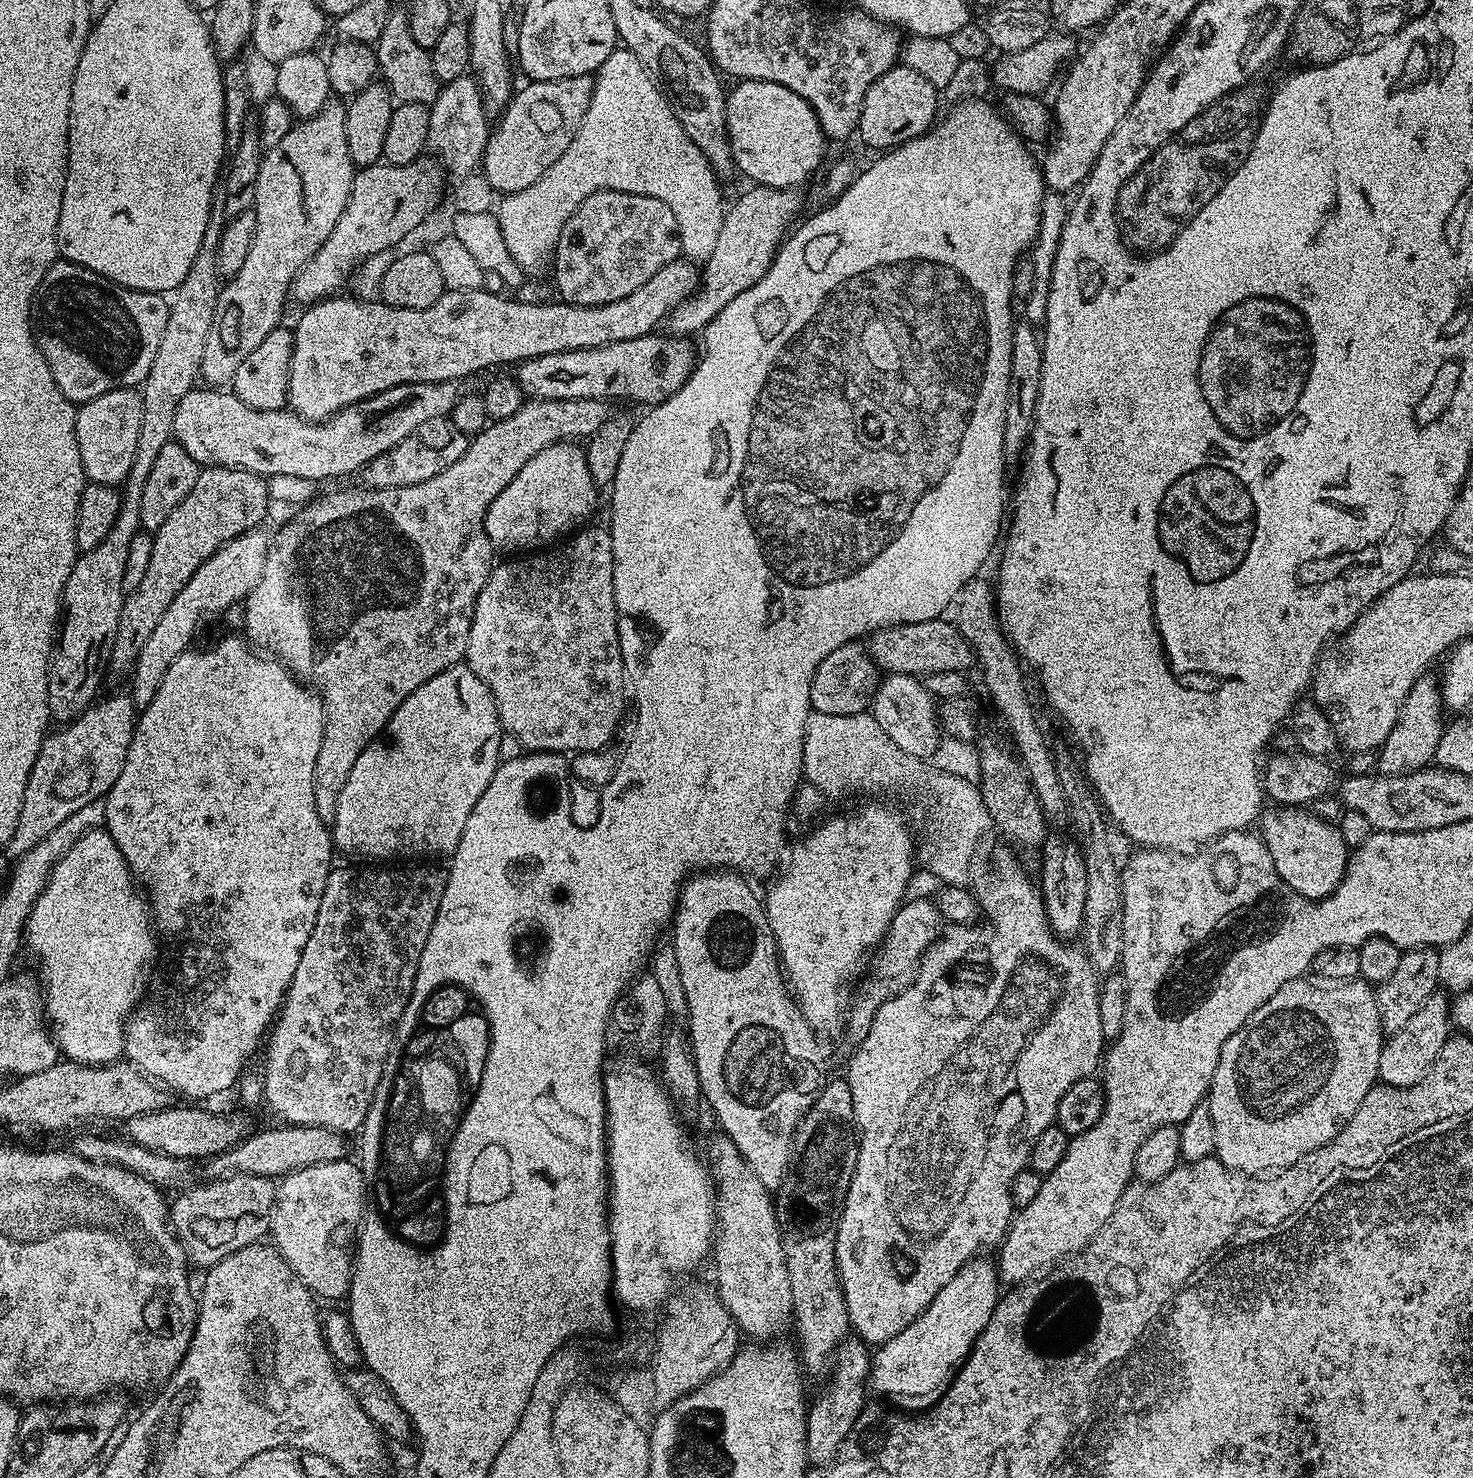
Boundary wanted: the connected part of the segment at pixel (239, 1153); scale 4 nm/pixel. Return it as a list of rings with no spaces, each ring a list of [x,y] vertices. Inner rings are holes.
[[[301,1124],[277,1125],[260,1132],[253,1131],[229,1151],[209,1157],[204,1164],[206,1176],[211,1179],[220,1179],[221,1176],[244,1172],[255,1176],[283,1178],[306,1166],[340,1161],[349,1155],[347,1137],[341,1132],[332,1131],[328,1127],[302,1126]]]

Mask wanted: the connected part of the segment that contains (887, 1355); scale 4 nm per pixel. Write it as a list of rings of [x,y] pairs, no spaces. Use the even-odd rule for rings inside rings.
[[[977,1258],[964,1264],[962,1270],[938,1290],[934,1302],[930,1302],[919,1318],[871,1353],[871,1391],[892,1400],[913,1400],[924,1405],[943,1393],[950,1377],[967,1360],[982,1330],[986,1330],[1002,1299],[997,1265],[984,1259]]]

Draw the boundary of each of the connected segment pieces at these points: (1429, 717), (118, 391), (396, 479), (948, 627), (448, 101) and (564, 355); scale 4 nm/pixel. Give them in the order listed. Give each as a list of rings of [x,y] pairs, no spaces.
[[[1425,674],[1414,682],[1414,686],[1410,690],[1410,694],[1406,694],[1406,698],[1400,707],[1398,714],[1398,722],[1394,726],[1394,730],[1390,730],[1390,734],[1386,738],[1386,742],[1380,745],[1378,749],[1378,772],[1382,776],[1404,776],[1408,772],[1417,772],[1423,768],[1429,767],[1435,761],[1436,751],[1438,750],[1438,742],[1442,738],[1446,727],[1446,720],[1440,715],[1445,715],[1446,709],[1444,701],[1440,695],[1440,686],[1437,677],[1432,674]]]
[[[115,388],[90,402],[79,405],[76,410],[76,437],[84,459],[85,477],[93,484],[123,485],[134,463],[134,450],[138,450],[138,430],[142,430],[143,395],[136,388]]]
[[[430,418],[430,422],[422,422],[422,426],[418,426],[418,430],[414,430],[414,434],[410,434],[398,446],[359,469],[359,483],[366,488],[401,488],[426,482],[426,478],[434,478],[434,474],[442,474],[442,470],[454,466],[454,462],[466,454],[469,443],[470,437],[462,434],[451,419]]]
[[[947,619],[927,620],[926,622],[910,622],[909,624],[889,624],[886,628],[877,628],[866,640],[866,651],[871,656],[873,662],[881,673],[897,673],[912,675],[922,678],[928,673],[950,671],[969,671],[968,667],[973,667],[973,648],[968,644],[967,638],[957,628],[955,623],[947,624]]]
[[[465,74],[454,82],[443,85],[430,109],[427,147],[436,151],[435,159],[442,165],[443,171],[449,177],[456,176],[455,178],[475,173],[483,161],[490,135],[490,113],[484,107],[484,95],[480,92],[475,75]]]
[[[649,334],[597,348],[555,352],[523,361],[515,369],[514,378],[520,383],[525,397],[533,400],[637,400],[643,406],[655,406],[670,398],[690,378],[692,369],[698,363],[698,352],[692,349],[692,343],[691,339],[679,336]]]

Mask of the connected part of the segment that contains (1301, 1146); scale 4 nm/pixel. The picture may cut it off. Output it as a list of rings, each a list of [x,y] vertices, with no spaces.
[[[1308,978],[1286,982],[1286,986],[1282,986],[1282,990],[1274,994],[1274,998],[1258,1006],[1258,1010],[1254,1010],[1254,1014],[1250,1014],[1248,1021],[1222,1046],[1218,1066],[1212,1075],[1212,1084],[1208,1088],[1206,1102],[1210,1106],[1210,1118],[1214,1118],[1215,1155],[1233,1172],[1272,1174],[1277,1170],[1289,1168],[1306,1154],[1326,1146],[1346,1127],[1349,1118],[1358,1110],[1358,1106],[1362,1106],[1362,1098],[1366,1098],[1366,1094],[1377,1083],[1380,1074],[1378,1070],[1380,1050],[1386,1043],[1386,1033],[1380,1026],[1376,988],[1363,978],[1336,982],[1331,986],[1316,984],[1311,984]]]

